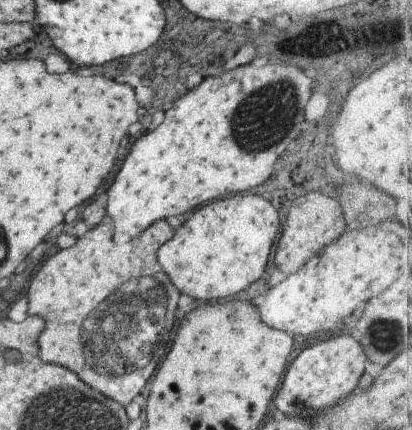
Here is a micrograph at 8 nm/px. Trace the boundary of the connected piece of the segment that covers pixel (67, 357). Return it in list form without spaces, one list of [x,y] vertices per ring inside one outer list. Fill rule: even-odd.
[[[106,219],[92,229],[87,228],[74,245],[58,250],[56,254],[46,258],[44,264],[36,270],[35,276],[32,276],[28,284],[30,288],[26,290],[27,316],[39,316],[45,324],[37,338],[38,358],[42,362],[73,370],[91,389],[122,406],[134,400],[150,378],[154,364],[160,364],[170,348],[174,308],[180,294],[172,286],[156,258],[158,247],[170,238],[172,228],[166,220],[158,220],[135,237],[121,245],[116,244],[113,226]]]

